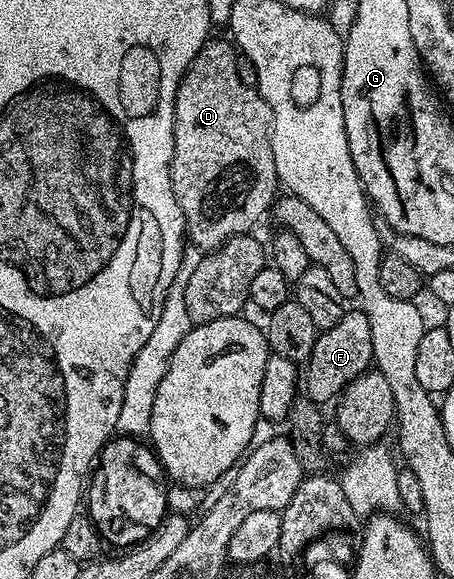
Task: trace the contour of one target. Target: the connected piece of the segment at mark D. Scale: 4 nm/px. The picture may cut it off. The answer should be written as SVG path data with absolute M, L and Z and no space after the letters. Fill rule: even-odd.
M215 37L208 38L208 40L202 45L201 51L197 51L197 55L193 59L193 63L187 68L187 73L181 79L181 83L177 87L177 99L175 100L175 122L173 123L173 159L171 160L171 166L169 167L169 175L171 176L171 186L173 187L173 195L177 195L177 203L181 207L181 211L183 212L183 218L185 219L185 223L187 224L187 237L189 238L190 244L195 245L200 249L200 251L210 251L213 249L221 248L230 237L239 237L243 233L251 233L254 230L254 225L258 223L259 220L262 219L263 216L268 216L269 210L274 206L277 200L277 192L275 193L275 189L278 190L280 188L279 176L277 175L277 163L273 163L273 143L271 142L271 133L275 130L275 120L273 119L273 111L269 107L269 103L265 103L265 99L263 96L259 94L258 88L253 85L246 85L245 83L241 83L241 75L237 75L237 50L234 44L227 40L223 39L215 39Z

